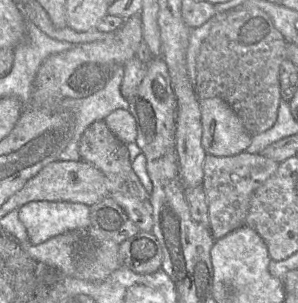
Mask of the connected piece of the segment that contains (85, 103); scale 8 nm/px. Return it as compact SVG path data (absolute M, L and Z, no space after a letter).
M124 65L115 69L101 90L84 98L63 98L59 102L59 109L71 111L75 117L73 136L60 154L59 160L81 160L79 142L87 127L96 121L104 121L114 110L129 110L129 101L121 94L123 78Z

